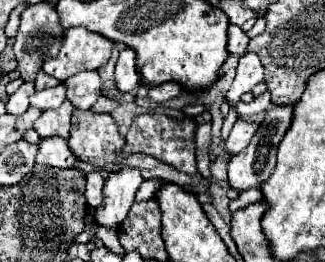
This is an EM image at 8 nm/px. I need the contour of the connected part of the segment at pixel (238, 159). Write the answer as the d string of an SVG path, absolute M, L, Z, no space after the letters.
M273 106L265 120L261 122L257 134L253 136L253 140L249 142L249 146L239 152L237 156L231 156L229 160L229 186L243 192L243 190L249 190L249 188L255 188L255 186L261 186L269 174L273 172L275 168L275 154L277 154L277 144L283 140L289 124L291 124L291 116L293 116L293 106L285 106L285 108L277 108Z

